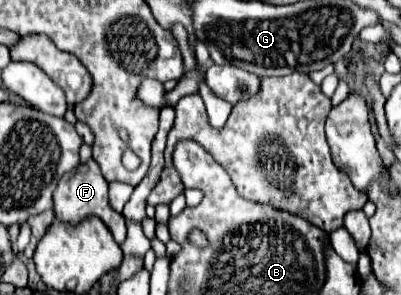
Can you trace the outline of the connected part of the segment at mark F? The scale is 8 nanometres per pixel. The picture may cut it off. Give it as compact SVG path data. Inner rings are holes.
M91 159L83 165L79 165L75 171L69 171L61 177L55 193L53 193L53 201L55 201L55 217L59 221L65 221L65 223L71 223L71 225L77 225L81 223L85 217L89 215L95 215L99 217L107 229L111 231L111 235L115 237L115 241L121 245L125 241L125 219L121 213L117 213L111 205L109 205L109 197L107 197L107 181L103 179L101 175L101 169L99 165Z

